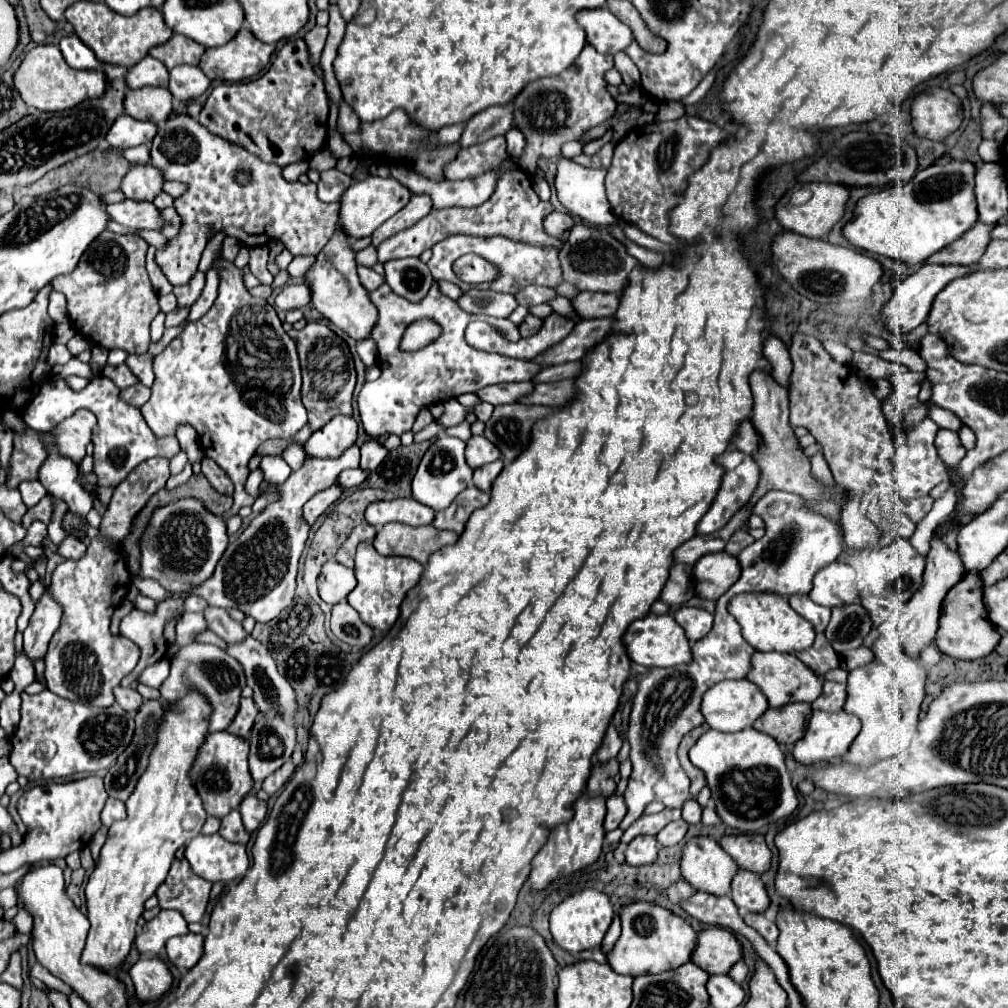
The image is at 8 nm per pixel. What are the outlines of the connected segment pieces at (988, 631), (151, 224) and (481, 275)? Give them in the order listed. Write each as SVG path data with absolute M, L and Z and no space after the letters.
M967 571L965 577L955 587L951 587L951 591L947 593L947 597L943 601L943 613L939 619L935 643L941 653L945 653L953 659L969 661L969 659L981 659L981 657L989 655L997 647L999 639L1001 639L1001 635L987 619L987 613L983 607L981 575L979 575L979 571Z
M119 201L119 203L109 203L107 213L113 221L117 221L123 227L133 227L133 229L159 229L163 225L159 209L153 203L147 201Z
M475 254L474 257L461 257L453 266L453 270L465 283L481 283L497 277L497 269Z

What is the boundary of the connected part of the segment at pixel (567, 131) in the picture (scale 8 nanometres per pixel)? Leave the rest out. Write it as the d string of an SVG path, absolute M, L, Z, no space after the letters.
M585 45L581 55L573 61L569 69L565 69L557 77L547 77L529 83L515 99L515 119L517 119L517 129L525 133L527 147L517 161L521 169L527 173L535 173L537 159L539 157L555 157L561 155L561 145L565 141L575 141L581 137L583 131L599 125L607 117L611 117L617 109L617 103L613 97L607 93L605 85L607 81L603 79L603 73L613 67L613 57L611 55L601 55L597 53L591 45Z

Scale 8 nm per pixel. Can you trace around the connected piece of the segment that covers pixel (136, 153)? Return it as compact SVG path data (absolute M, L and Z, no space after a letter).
M145 144L126 149L123 155L132 164L146 164L150 160L150 150Z

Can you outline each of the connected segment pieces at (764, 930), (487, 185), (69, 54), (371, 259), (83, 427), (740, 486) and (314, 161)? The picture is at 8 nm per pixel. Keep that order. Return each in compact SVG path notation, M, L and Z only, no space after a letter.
M741 911L741 917L747 925L751 925L767 943L775 943L777 941L777 935L779 935L779 929L773 921L769 921L763 913L743 913Z
M401 163L393 165L393 177L409 187L415 195L429 195L435 209L441 207L477 207L487 201L493 193L497 173L485 173L465 181L435 181L415 171L409 171Z
M65 35L59 41L59 49L73 69L101 69L101 61L97 61L93 51L77 35Z
M371 245L365 247L363 251L359 251L355 257L357 257L357 263L365 265L365 267L373 267L377 263L377 251Z
M79 409L73 417L61 421L61 425L57 425L51 433L57 439L59 451L79 463L85 457L85 447L91 443L91 433L95 425L95 415L87 409Z
M737 449L721 455L717 463L723 465L727 473L711 509L697 525L699 535L709 535L721 529L751 499L759 481L759 469L755 461Z
M327 147L316 151L311 155L309 160L309 167L318 171L319 173L335 167L337 159L332 155Z

